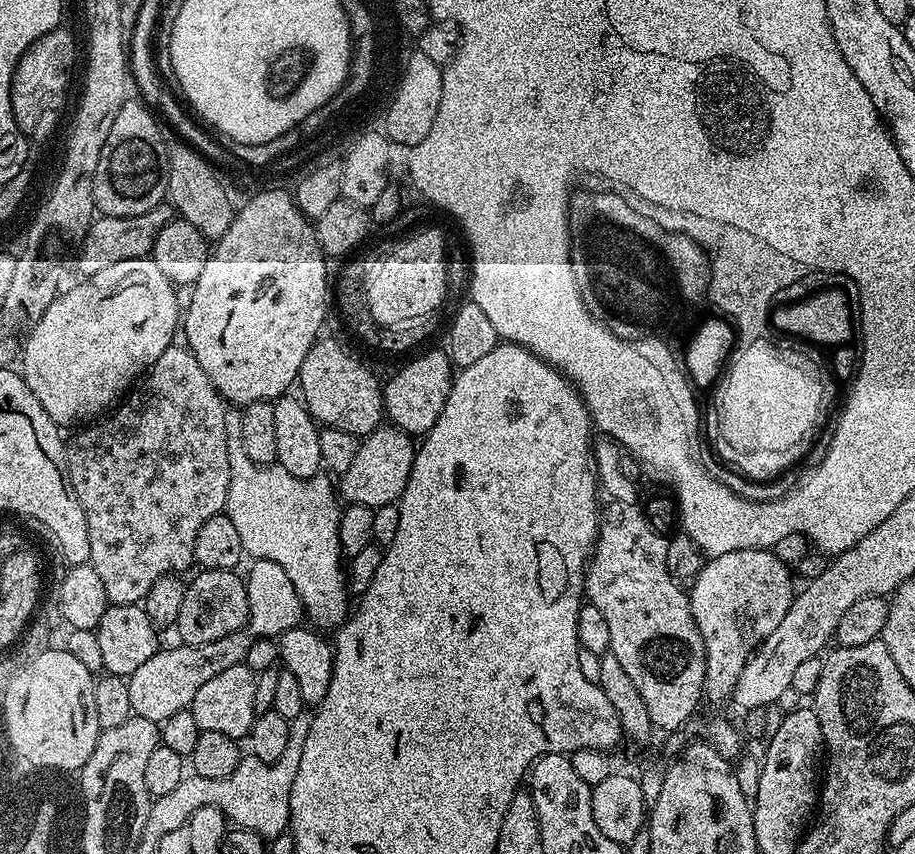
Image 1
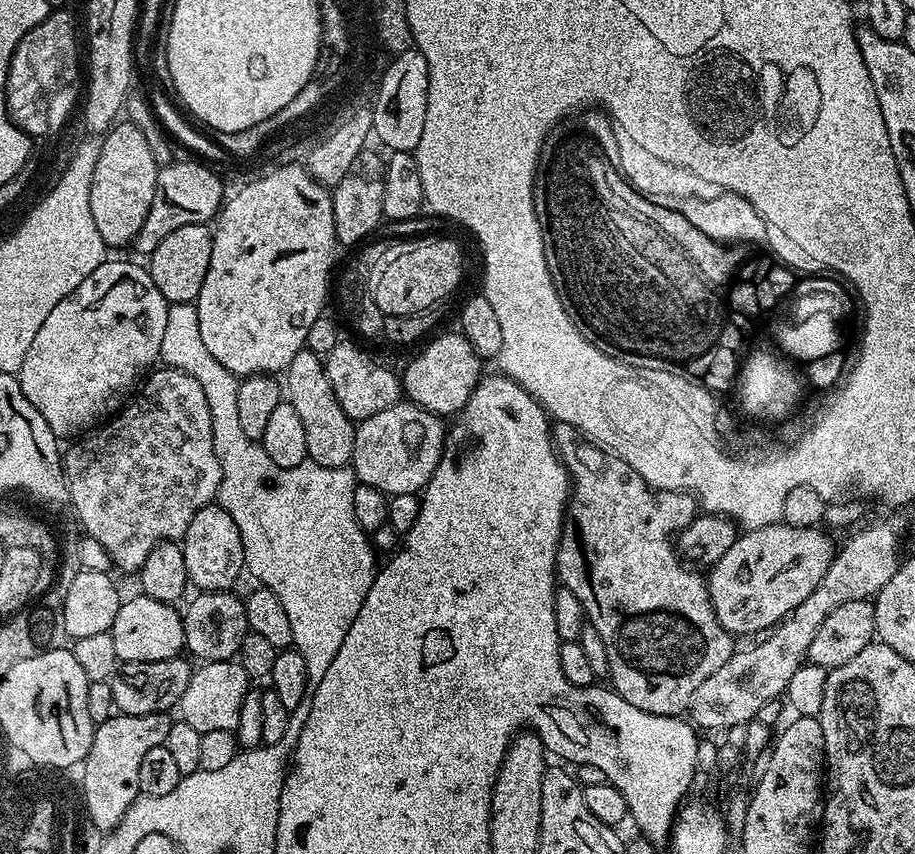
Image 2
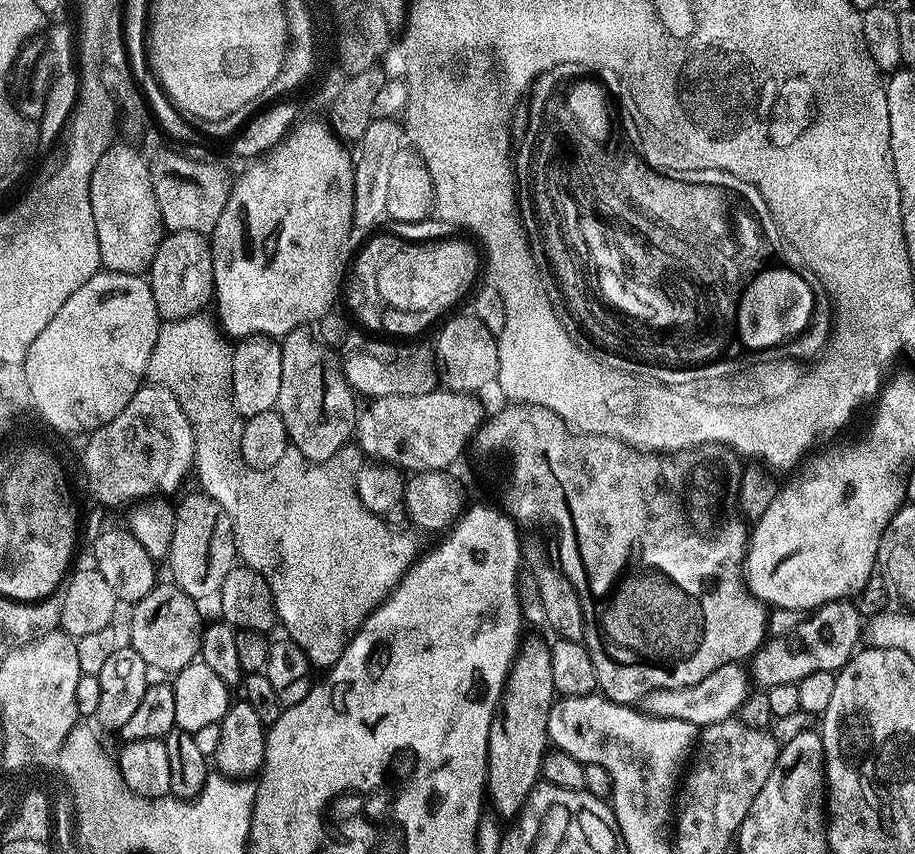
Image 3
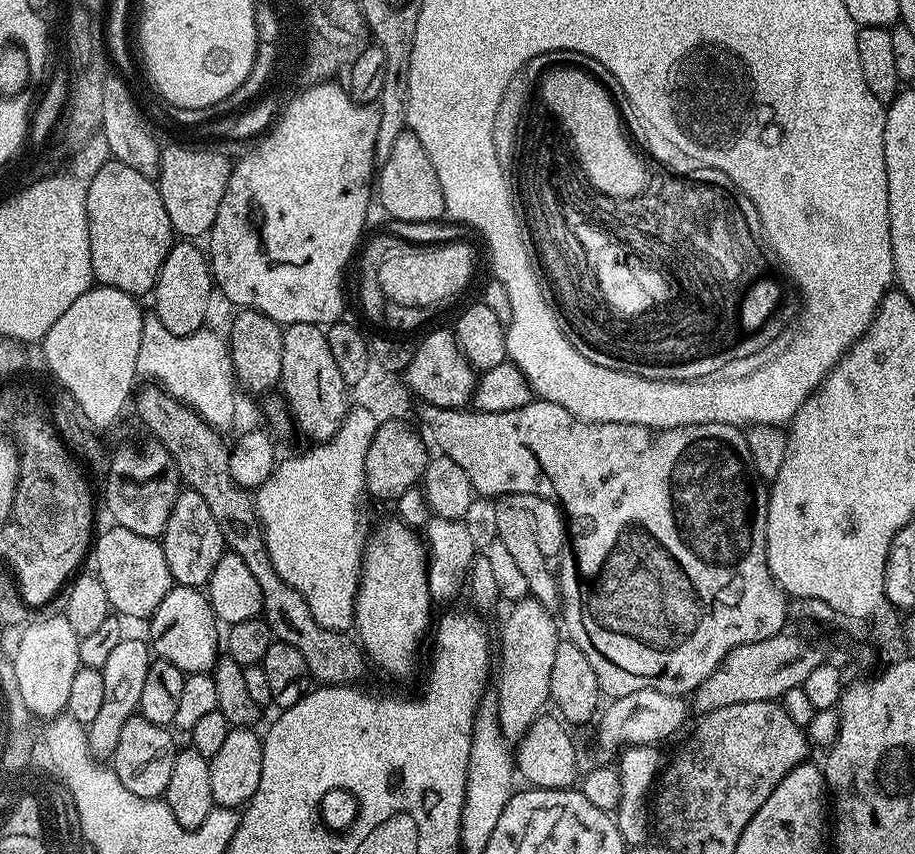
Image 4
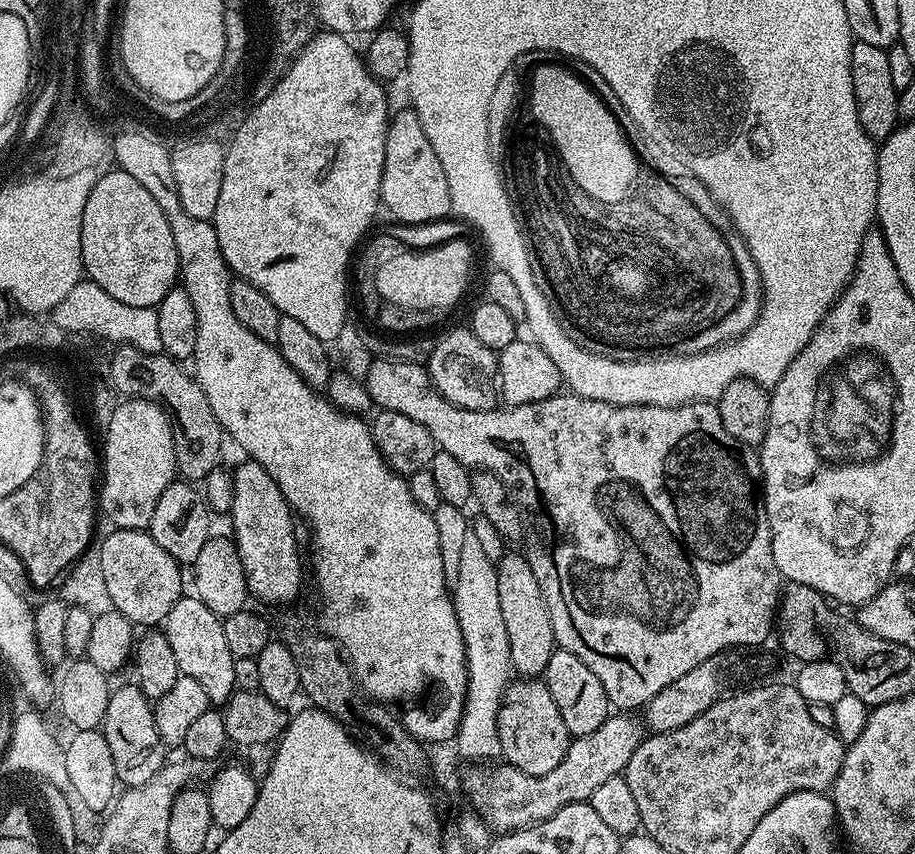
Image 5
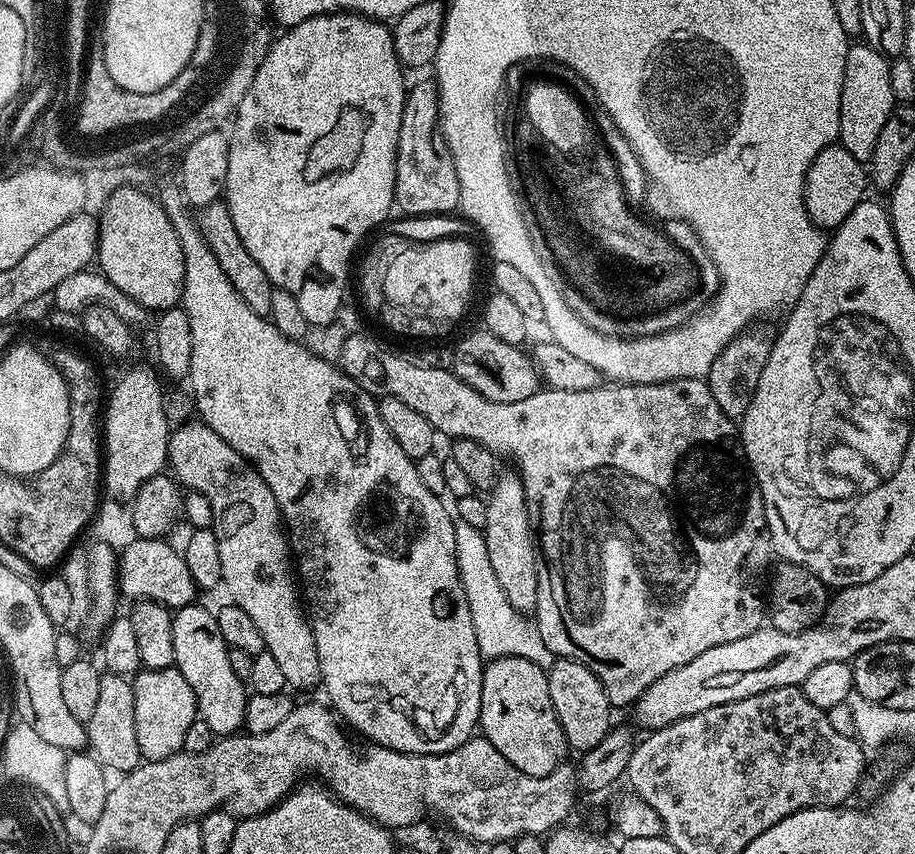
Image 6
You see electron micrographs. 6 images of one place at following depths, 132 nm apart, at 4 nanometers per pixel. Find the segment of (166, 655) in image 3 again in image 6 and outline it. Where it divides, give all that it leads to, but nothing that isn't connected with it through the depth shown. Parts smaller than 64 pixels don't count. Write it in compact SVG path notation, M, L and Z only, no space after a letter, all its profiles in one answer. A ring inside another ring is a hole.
M200 602L177 608L172 617L172 629L176 659L174 666L180 671L182 678L190 682L190 690L194 690L199 719L210 726L213 737L223 738L239 733L244 728L250 692L245 681L240 680L230 667L228 643L222 638L222 630L218 630L215 611L211 607L203 608Z

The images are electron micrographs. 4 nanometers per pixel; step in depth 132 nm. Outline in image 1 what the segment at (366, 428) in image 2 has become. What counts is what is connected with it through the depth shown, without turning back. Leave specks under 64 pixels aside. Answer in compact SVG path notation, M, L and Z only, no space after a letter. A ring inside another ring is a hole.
M381 426L368 433L357 443L350 470L339 473L339 495L348 504L361 504L371 509L396 504L410 478L410 470L416 457L417 445L412 444L412 440L409 433L401 432L395 426Z

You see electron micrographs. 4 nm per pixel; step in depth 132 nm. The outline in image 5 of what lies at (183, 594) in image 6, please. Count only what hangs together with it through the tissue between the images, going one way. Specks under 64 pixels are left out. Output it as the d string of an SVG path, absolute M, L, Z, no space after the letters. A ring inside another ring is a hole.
M116 528L104 541L100 540L98 545L102 573L109 595L107 603L115 611L122 613L133 626L140 626L140 624L148 624L144 626L163 625L164 619L170 614L173 606L180 601L181 595L185 591L184 580L180 577L181 565L177 564L174 558L170 558L170 554L166 554L166 550L162 550L162 546L158 546L158 542L154 542L154 538L147 530L139 528Z

